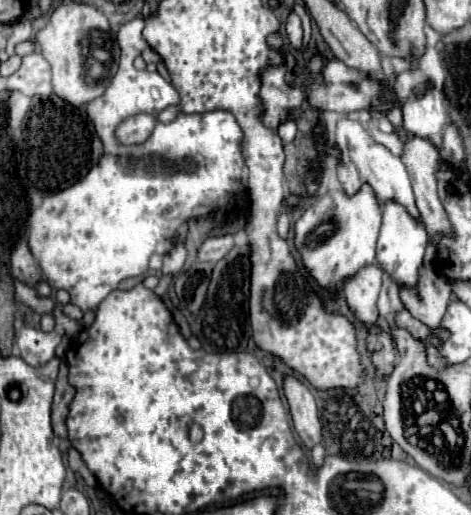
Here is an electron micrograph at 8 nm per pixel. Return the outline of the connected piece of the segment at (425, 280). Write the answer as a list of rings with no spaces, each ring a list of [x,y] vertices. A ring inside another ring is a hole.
[[[421,269],[421,279],[415,289],[401,289],[401,299],[409,313],[431,329],[431,335],[439,341],[449,337],[447,329],[441,327],[443,315],[451,301],[451,283],[441,277],[435,269]]]

